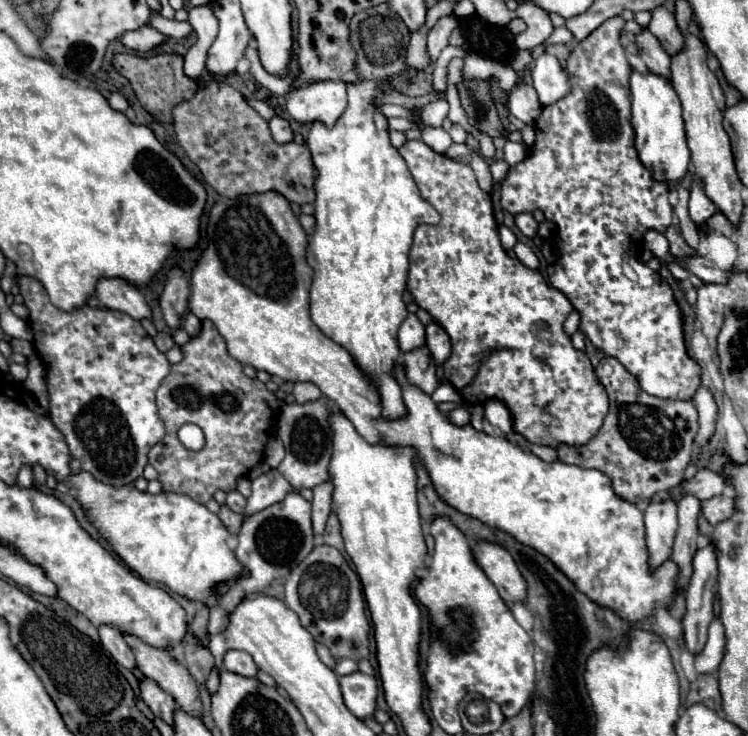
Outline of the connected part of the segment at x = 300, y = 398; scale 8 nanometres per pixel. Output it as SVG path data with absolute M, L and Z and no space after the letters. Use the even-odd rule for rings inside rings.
M296 383L294 385L294 397L296 397L296 403L306 403L306 401L316 401L322 397L320 389L314 385L314 383Z

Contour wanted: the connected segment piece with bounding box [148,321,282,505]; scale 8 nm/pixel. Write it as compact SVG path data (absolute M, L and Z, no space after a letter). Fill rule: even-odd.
M202 321L200 335L192 337L182 351L184 359L170 367L168 377L156 391L166 437L150 449L148 461L158 471L158 481L166 493L182 493L204 505L218 489L234 491L238 477L262 461L264 447L272 435L272 417L280 411L282 403L262 381L242 373L240 363L230 357L226 341L212 321ZM184 423L196 423L204 431L206 447L202 451L188 451L178 441L176 433Z

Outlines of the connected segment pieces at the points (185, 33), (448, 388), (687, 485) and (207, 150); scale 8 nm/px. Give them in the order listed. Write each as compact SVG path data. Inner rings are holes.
M150 13L150 25L174 39L186 39L192 33L192 25L188 21L170 21L164 19L160 13Z
M442 383L442 385L432 393L432 399L434 399L436 403L442 403L442 401L444 401L444 403L462 403L462 396L450 383Z
M700 469L696 473L696 477L690 481L684 481L680 485L680 489L684 493L694 493L700 501L704 501L704 499L716 497L718 493L722 493L724 485L726 485L726 477L722 473L714 473L710 469Z
M216 79L198 87L192 99L182 101L172 111L172 125L178 143L188 157L200 167L208 185L224 197L242 197L254 193L276 191L290 203L312 203L316 169L306 145L276 143L270 135L268 121L262 119L244 99L244 95L228 83Z

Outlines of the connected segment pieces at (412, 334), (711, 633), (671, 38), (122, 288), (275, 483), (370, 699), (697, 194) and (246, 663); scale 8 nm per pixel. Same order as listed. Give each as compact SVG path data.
M410 313L408 319L402 323L400 331L398 331L398 343L400 343L400 351L412 351L416 347L422 347L426 343L426 333L424 333L424 325L420 323L420 319Z
M714 619L710 623L710 629L708 629L706 647L696 657L696 671L698 673L712 673L712 671L716 671L718 665L722 663L722 657L724 657L724 645L726 645L724 627L722 627L720 619Z
M658 7L652 11L652 21L648 25L648 31L660 41L660 45L670 57L678 55L684 49L684 35L678 29L674 15L664 7Z
M100 279L96 285L96 297L114 311L122 311L136 321L152 319L152 309L146 305L144 295L124 279Z
M270 469L268 473L264 473L252 481L252 495L248 497L244 515L250 517L250 513L258 513L258 511L282 501L282 497L286 497L286 493L290 493L290 491L292 491L290 483L276 469Z
M352 673L338 677L344 703L346 707L358 717L358 719L372 719L376 711L376 699L378 699L378 683L374 677L364 673Z
M694 181L692 183L692 191L690 191L690 219L700 227L704 229L706 227L706 221L716 213L716 207L714 203L706 197L700 181Z
M228 651L224 657L224 669L238 673L242 677L256 677L256 673L258 673L256 663L244 651Z

